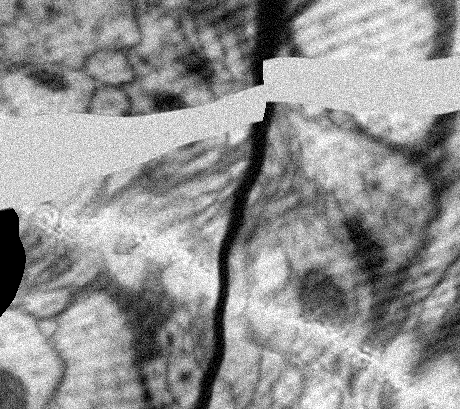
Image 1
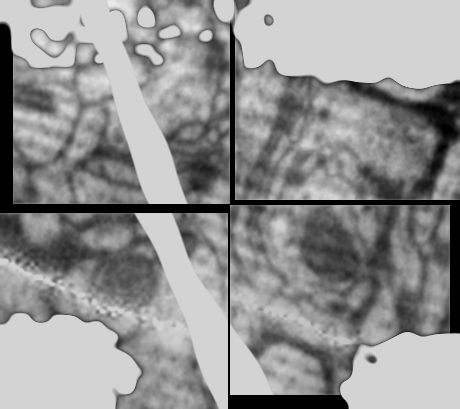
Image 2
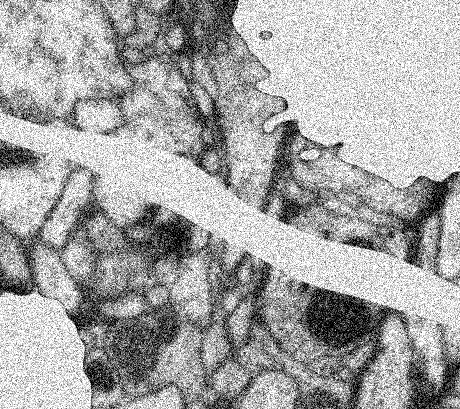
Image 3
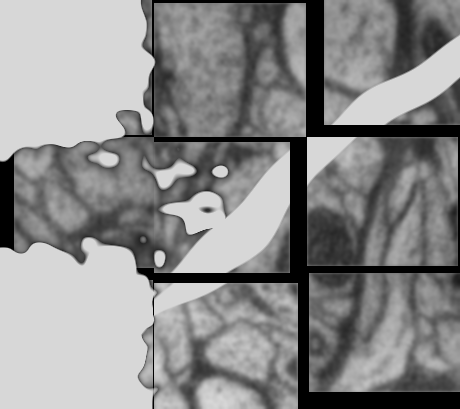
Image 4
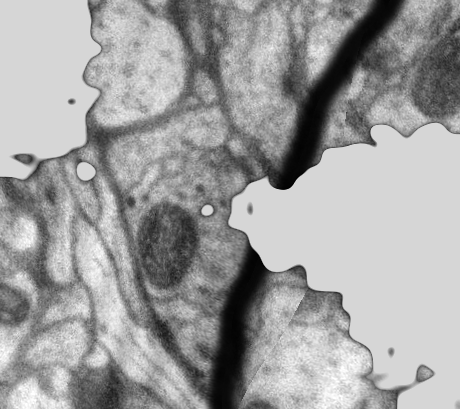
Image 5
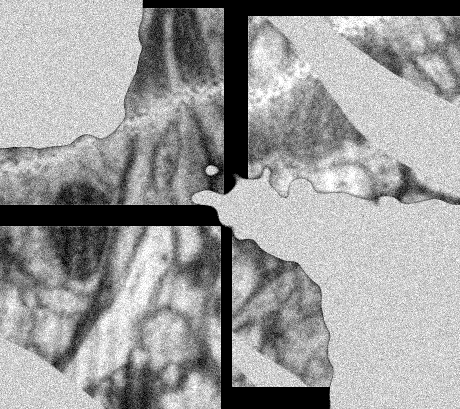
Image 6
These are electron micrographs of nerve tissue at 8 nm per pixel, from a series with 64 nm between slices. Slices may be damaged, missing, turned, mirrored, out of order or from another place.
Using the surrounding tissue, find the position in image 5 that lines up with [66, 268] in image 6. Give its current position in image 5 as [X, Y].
[181, 275]

